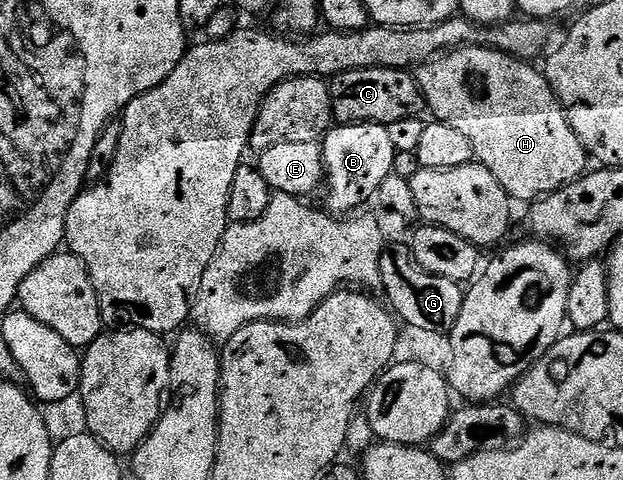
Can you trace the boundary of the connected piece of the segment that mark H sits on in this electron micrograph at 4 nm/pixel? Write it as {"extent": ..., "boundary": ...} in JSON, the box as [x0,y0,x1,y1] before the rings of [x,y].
{"extent":[414,44,590,204],"boundary":[[[469,44],[419,67],[414,74],[430,114],[432,110],[431,117],[462,132],[462,136],[470,140],[470,148],[474,148],[475,161],[494,172],[494,180],[502,184],[509,198],[523,204],[545,198],[568,183],[583,178],[590,163],[590,155],[582,140],[574,136],[574,128],[570,128],[568,117],[560,107],[551,84],[539,69],[535,70],[532,66],[535,65],[497,50],[489,50],[486,46]]]}

